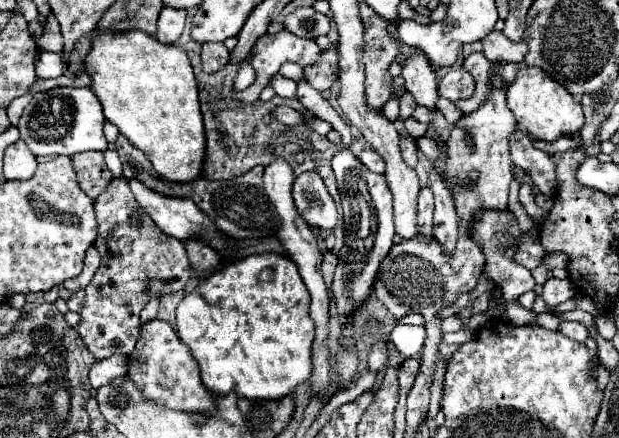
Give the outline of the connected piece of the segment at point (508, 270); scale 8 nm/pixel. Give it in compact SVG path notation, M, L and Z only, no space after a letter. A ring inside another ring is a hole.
M481 209L473 215L471 221L471 239L481 247L481 251L485 253L485 275L499 287L503 287L503 299L505 301L515 301L521 293L535 289L535 279L531 275L531 271L519 263L515 263L515 251L517 251L517 243L521 241L523 231L519 229L517 217L511 209L505 211L495 211L495 209Z

